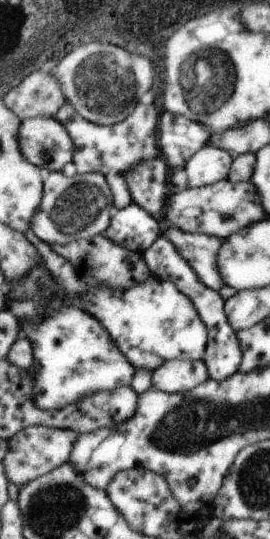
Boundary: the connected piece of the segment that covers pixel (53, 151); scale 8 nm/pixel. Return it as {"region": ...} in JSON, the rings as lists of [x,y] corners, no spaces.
{"region":[[[21,119],[19,147],[27,161],[41,167],[43,173],[59,173],[71,161],[71,137],[57,119]]]}

